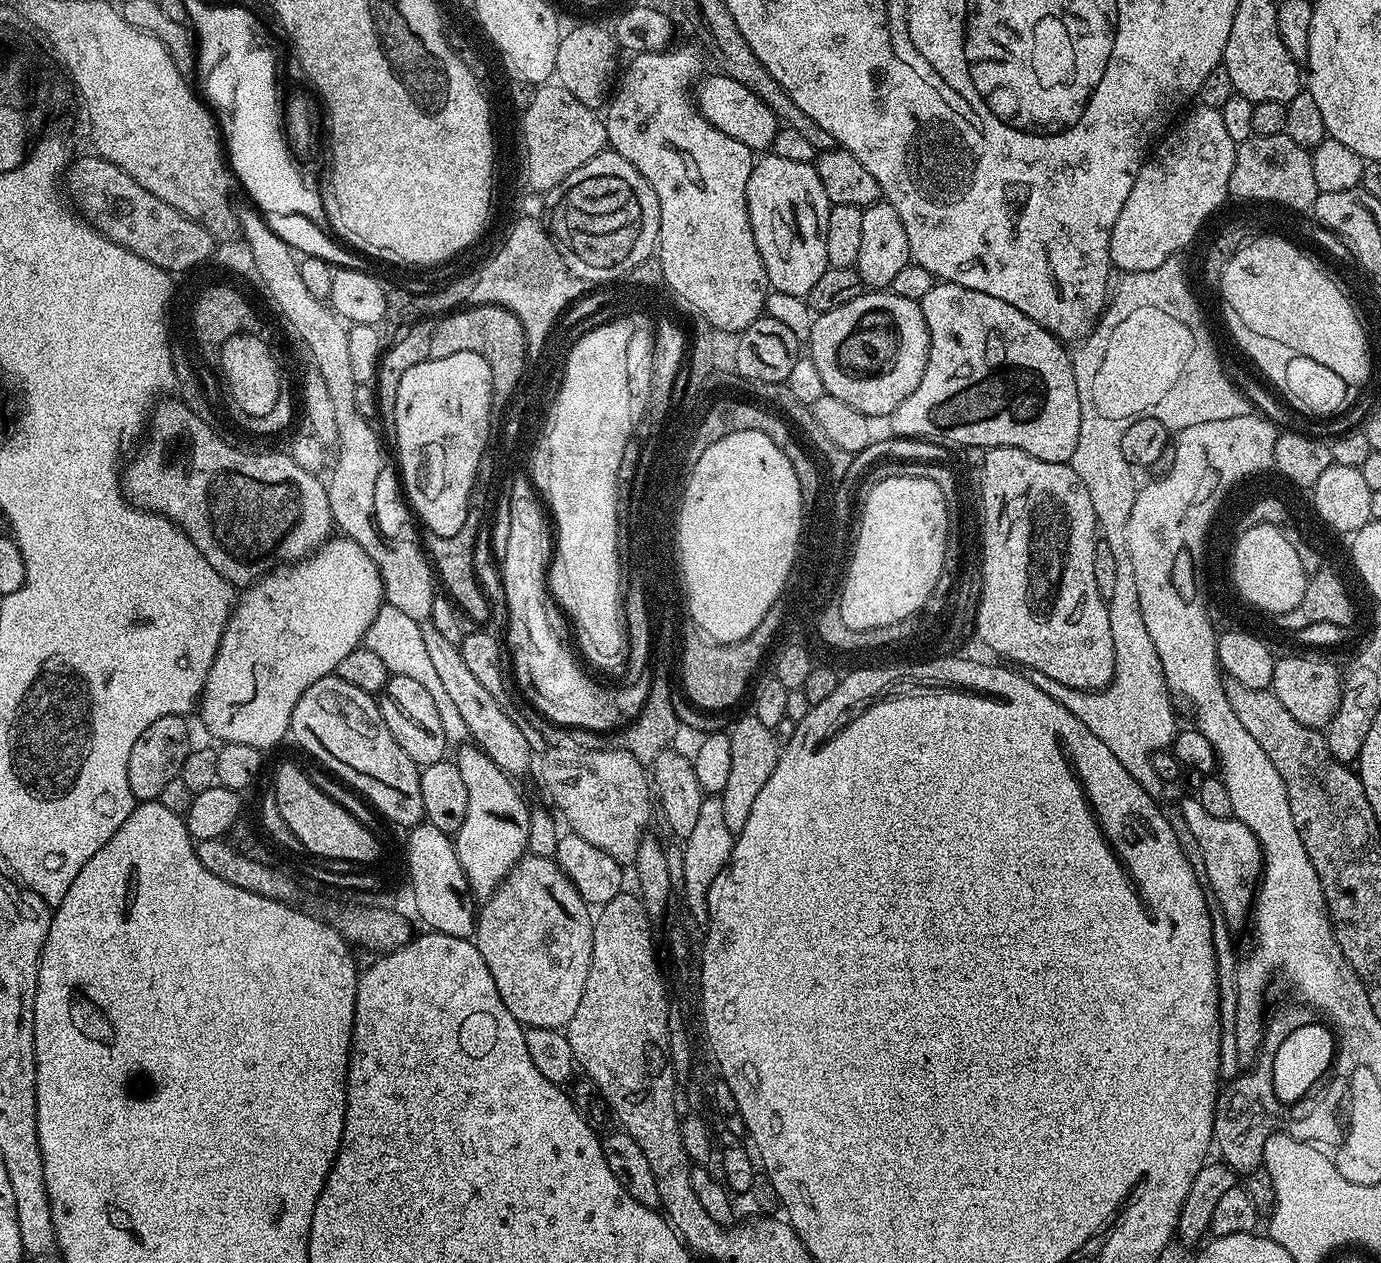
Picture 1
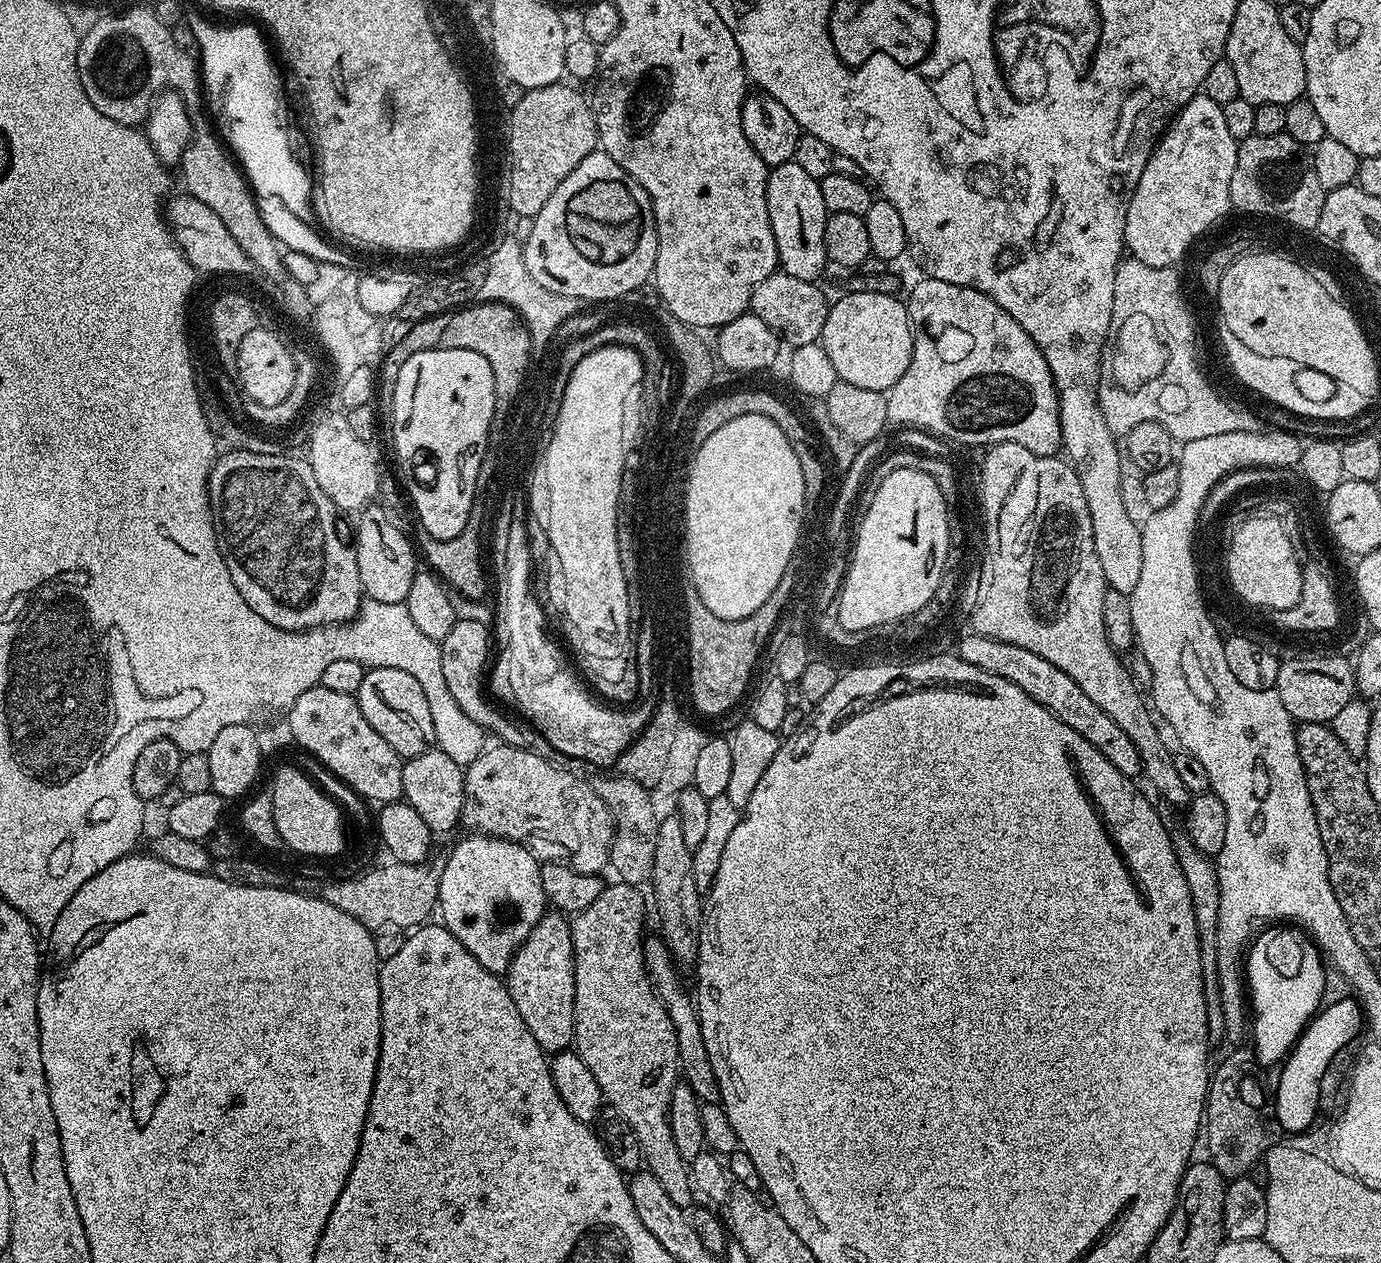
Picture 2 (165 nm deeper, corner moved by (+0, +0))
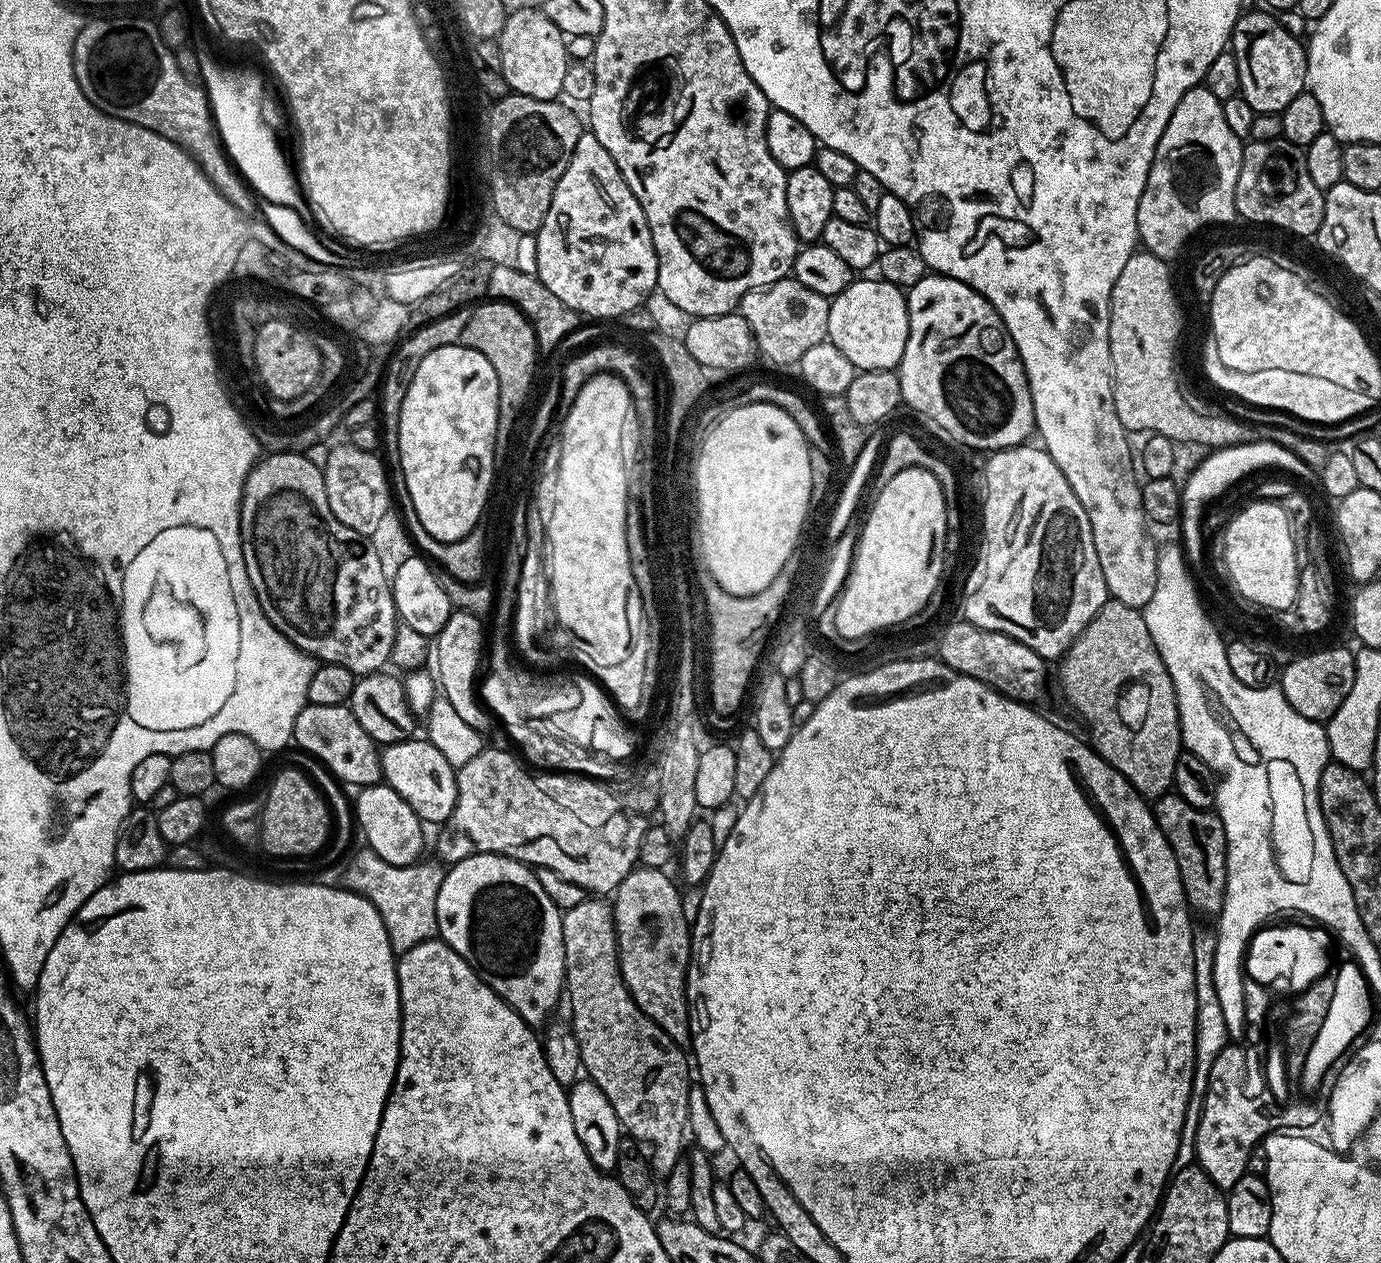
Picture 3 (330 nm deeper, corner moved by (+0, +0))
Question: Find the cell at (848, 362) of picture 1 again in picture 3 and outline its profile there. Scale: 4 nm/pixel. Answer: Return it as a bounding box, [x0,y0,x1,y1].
[827,279,908,372]

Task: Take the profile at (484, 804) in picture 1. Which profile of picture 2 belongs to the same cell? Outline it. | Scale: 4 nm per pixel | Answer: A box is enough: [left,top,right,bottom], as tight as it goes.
[438,834,546,974]

